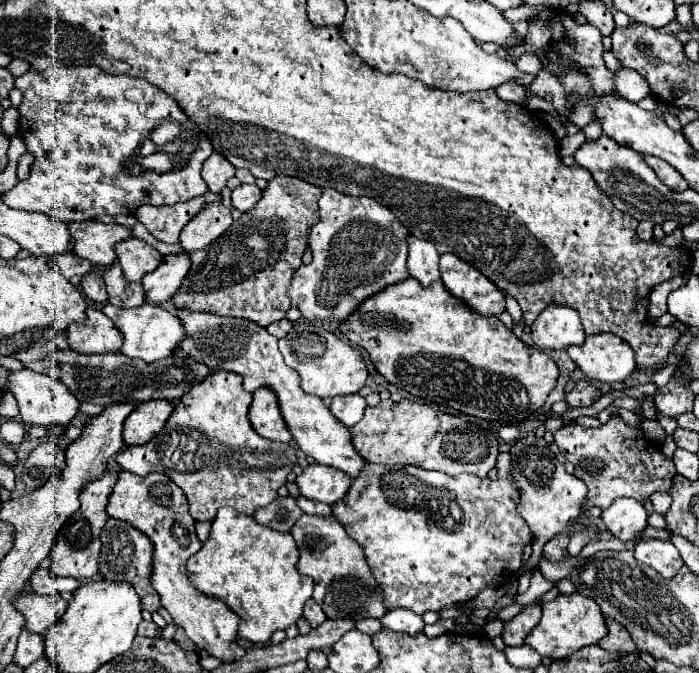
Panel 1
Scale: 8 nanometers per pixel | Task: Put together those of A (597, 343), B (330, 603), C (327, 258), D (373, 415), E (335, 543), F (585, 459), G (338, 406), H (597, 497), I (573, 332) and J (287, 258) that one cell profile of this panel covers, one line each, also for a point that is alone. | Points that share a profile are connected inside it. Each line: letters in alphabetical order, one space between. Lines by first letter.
A
B E
C
D
F H
G
I
J

